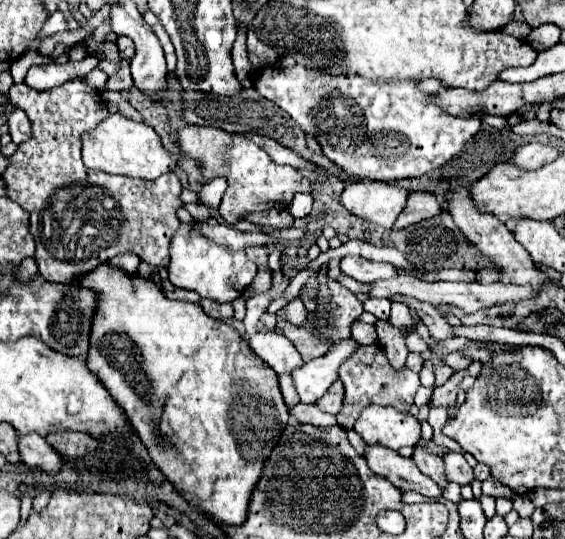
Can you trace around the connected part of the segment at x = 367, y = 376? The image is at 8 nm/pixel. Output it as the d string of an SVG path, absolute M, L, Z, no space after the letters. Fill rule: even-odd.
M380 344L358 346L356 354L352 354L352 358L348 358L340 364L338 376L344 384L344 404L342 404L342 410L336 414L338 424L342 428L352 428L356 418L360 416L362 408L368 404L392 406L402 414L410 414L410 408L414 406L414 394L420 388L418 372L408 370L406 366L402 370L394 370Z

